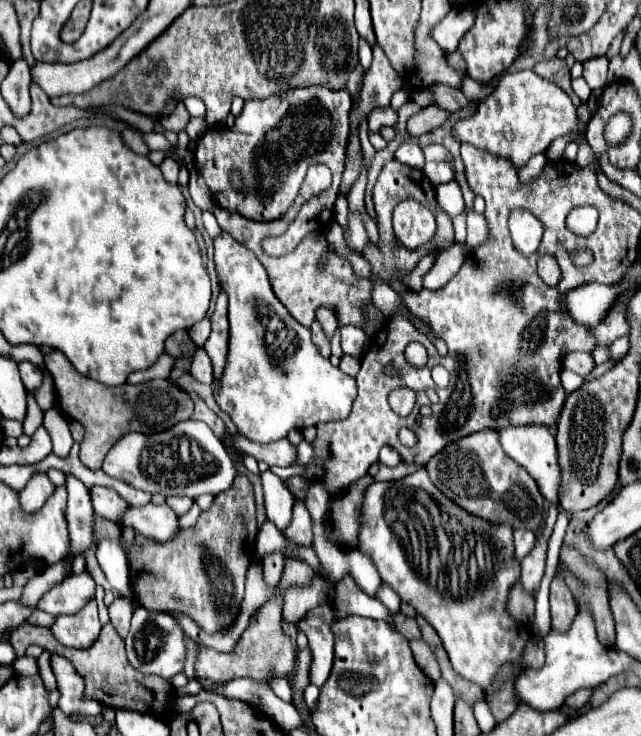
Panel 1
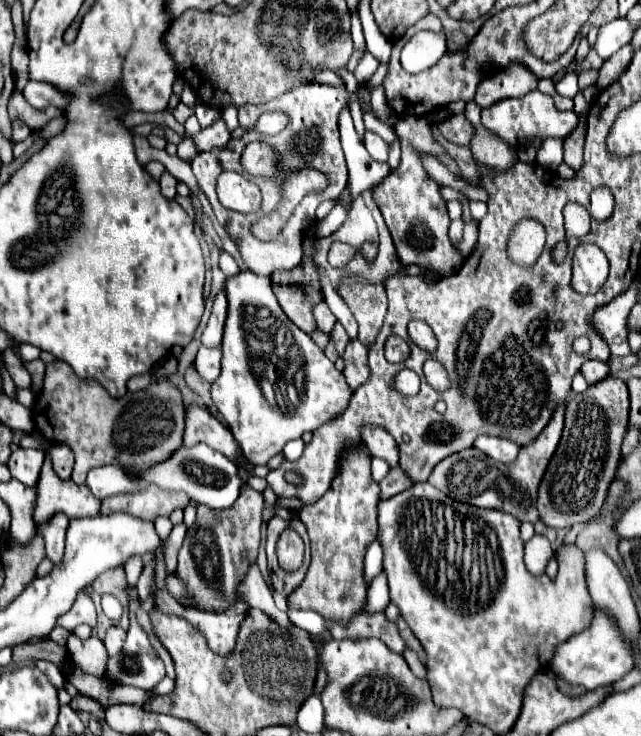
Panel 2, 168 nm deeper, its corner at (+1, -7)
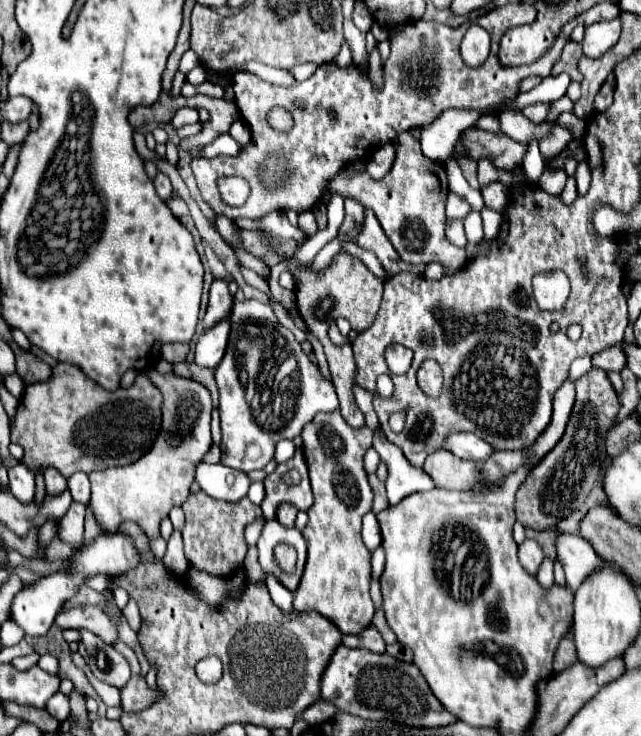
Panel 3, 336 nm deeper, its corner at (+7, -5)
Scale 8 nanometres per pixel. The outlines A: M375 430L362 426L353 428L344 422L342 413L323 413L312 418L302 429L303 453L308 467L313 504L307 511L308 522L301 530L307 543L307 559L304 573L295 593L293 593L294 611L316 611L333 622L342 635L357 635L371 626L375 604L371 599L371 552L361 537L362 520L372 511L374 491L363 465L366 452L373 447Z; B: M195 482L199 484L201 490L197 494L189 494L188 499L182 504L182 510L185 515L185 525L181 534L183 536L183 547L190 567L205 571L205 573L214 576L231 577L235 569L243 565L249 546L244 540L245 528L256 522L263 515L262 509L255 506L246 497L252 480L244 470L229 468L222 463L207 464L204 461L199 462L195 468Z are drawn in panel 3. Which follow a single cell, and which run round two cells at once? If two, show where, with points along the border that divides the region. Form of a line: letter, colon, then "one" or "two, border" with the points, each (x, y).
A: one
B: two, border (201, 490), (215, 499), (225, 501), (235, 501), (245, 497)

